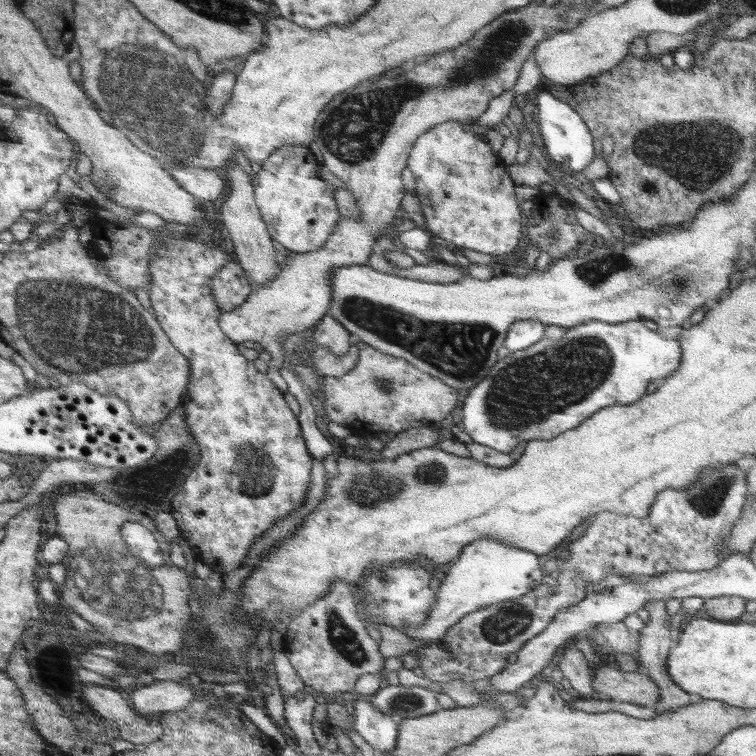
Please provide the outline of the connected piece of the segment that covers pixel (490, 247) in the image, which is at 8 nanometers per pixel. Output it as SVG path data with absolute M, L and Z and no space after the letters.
M449 120L420 135L408 157L408 168L416 178L415 195L420 201L430 232L462 249L488 255L504 256L516 248L522 226L520 208L514 198L514 182L510 180L506 166L478 135L470 136L470 131L466 132L464 122Z

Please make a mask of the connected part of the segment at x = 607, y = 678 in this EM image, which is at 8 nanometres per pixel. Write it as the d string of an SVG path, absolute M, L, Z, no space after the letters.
M606 662L597 667L591 687L595 697L617 699L642 706L654 705L659 700L659 685L648 675L627 672Z

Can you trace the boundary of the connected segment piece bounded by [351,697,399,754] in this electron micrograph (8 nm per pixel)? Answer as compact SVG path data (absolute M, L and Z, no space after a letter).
M362 698L355 700L352 715L356 717L353 729L375 750L385 754L394 750L397 742L398 728L391 716L380 712L370 701Z

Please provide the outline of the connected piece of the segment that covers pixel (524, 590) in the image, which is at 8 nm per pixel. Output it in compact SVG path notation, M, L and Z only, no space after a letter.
M481 538L463 548L463 552L458 559L455 559L443 573L441 583L436 590L436 600L427 612L427 617L419 627L406 627L403 632L413 640L421 640L421 642L430 643L443 638L447 631L455 626L460 619L471 614L476 610L481 610L484 606L494 604L496 602L504 602L505 600L514 600L521 598L525 594L532 592L533 588L540 586L542 580L542 568L538 564L538 555L523 548L516 548L509 544L504 544L493 538Z

